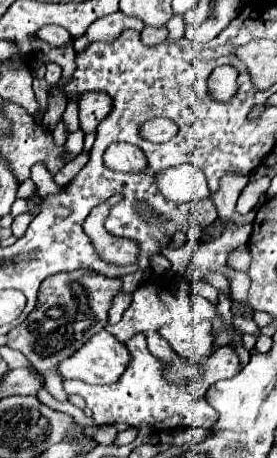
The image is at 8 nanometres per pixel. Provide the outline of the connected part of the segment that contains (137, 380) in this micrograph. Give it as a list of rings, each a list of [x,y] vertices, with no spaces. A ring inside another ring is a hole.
[[[135,335],[124,344],[132,355],[132,361],[124,371],[124,375],[120,377],[120,381],[116,381],[114,385],[88,385],[84,381],[64,379],[64,391],[84,397],[84,401],[92,409],[92,419],[98,425],[114,425],[114,423],[126,423],[130,427],[152,425],[158,433],[162,433],[178,427],[208,429],[216,423],[218,413],[214,407],[206,403],[206,391],[212,383],[220,379],[230,379],[242,369],[240,359],[232,347],[218,347],[212,357],[200,361],[202,367],[200,377],[194,377],[186,385],[180,385],[166,381],[164,363],[152,357],[144,335]]]

